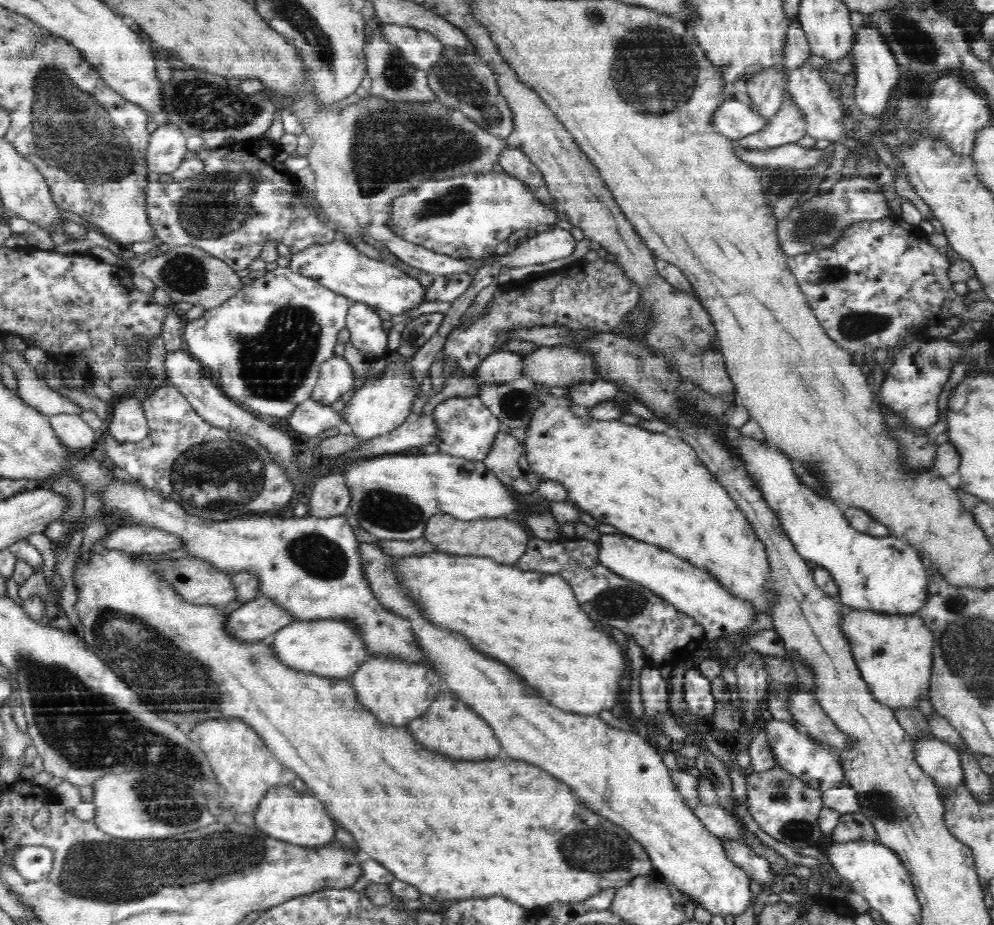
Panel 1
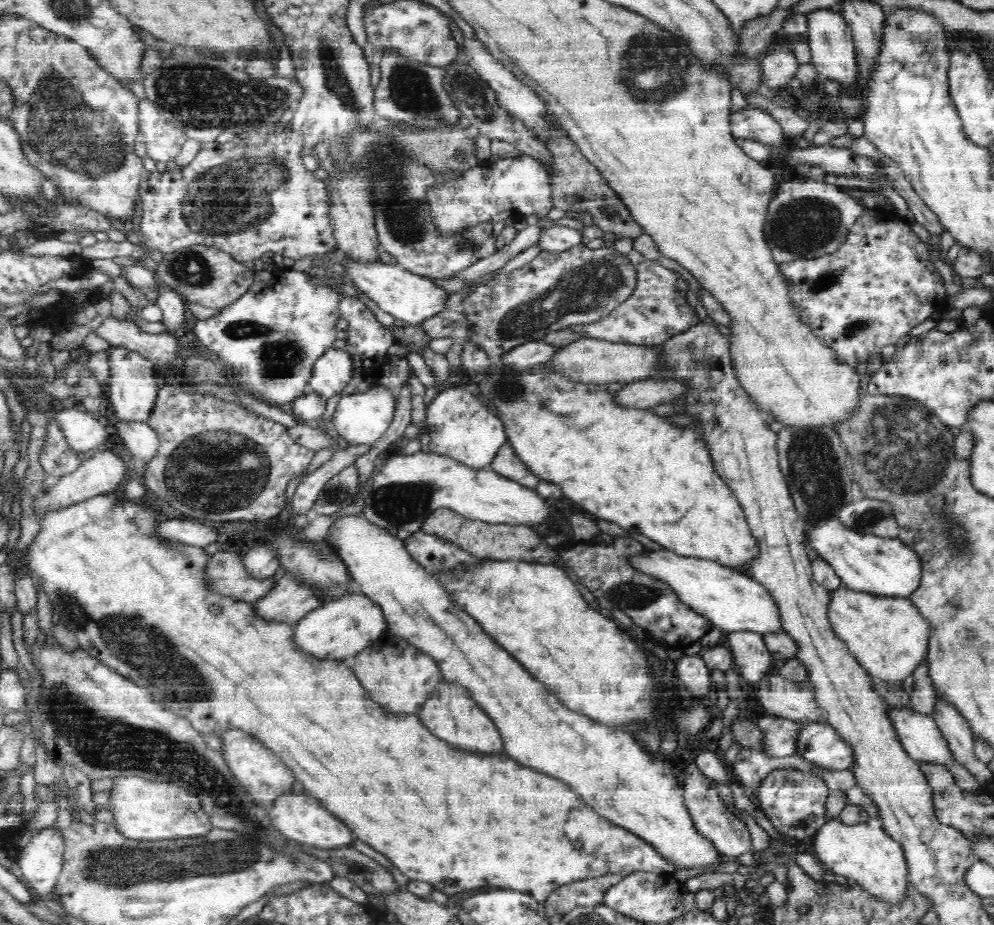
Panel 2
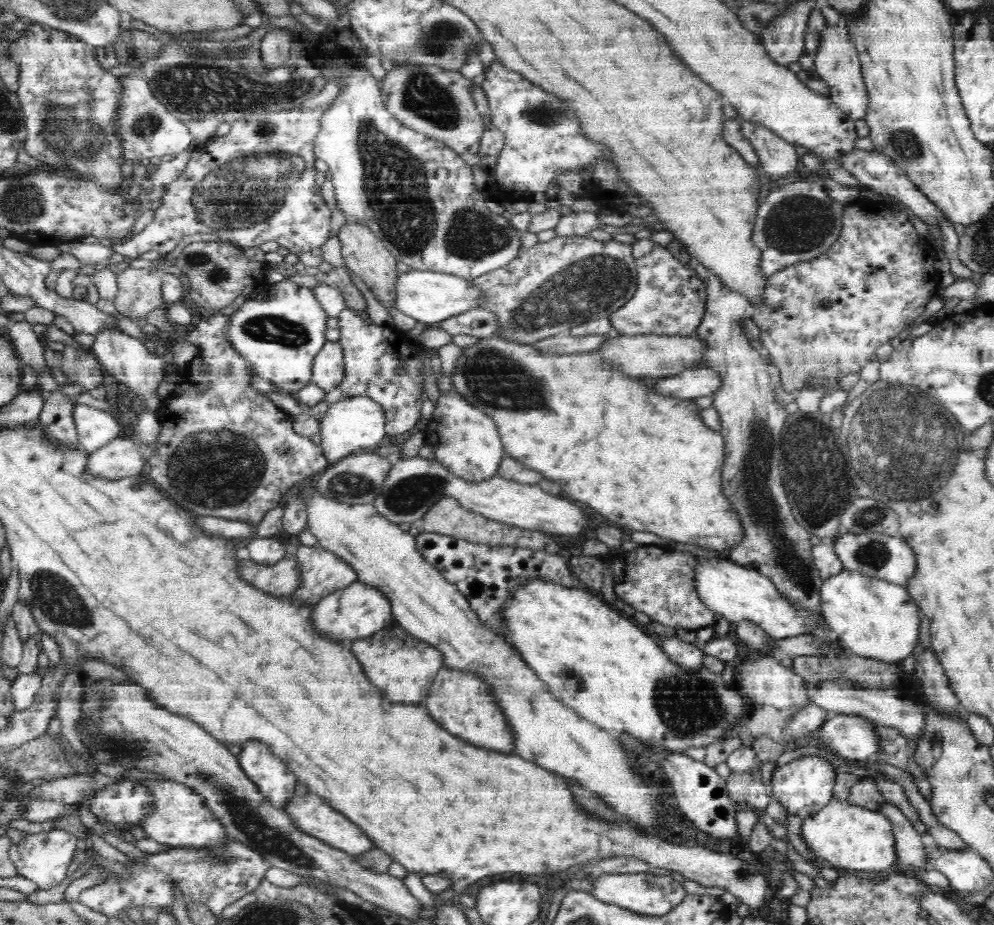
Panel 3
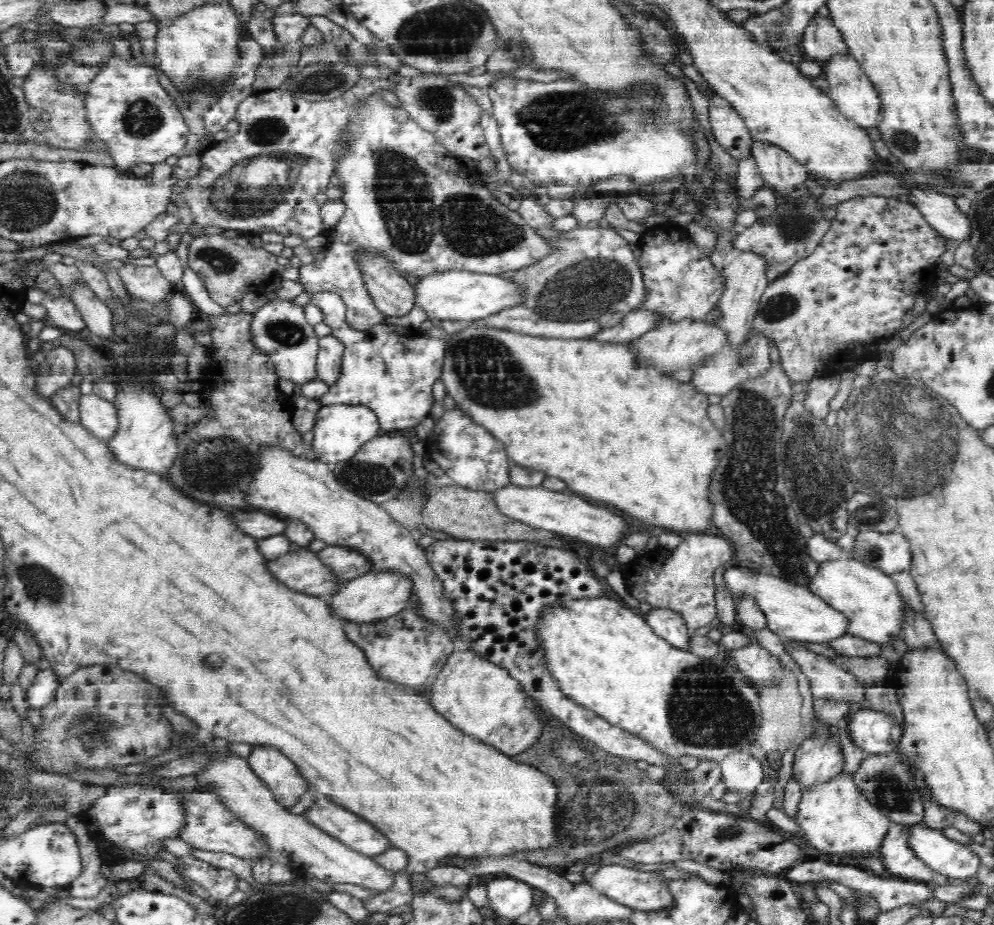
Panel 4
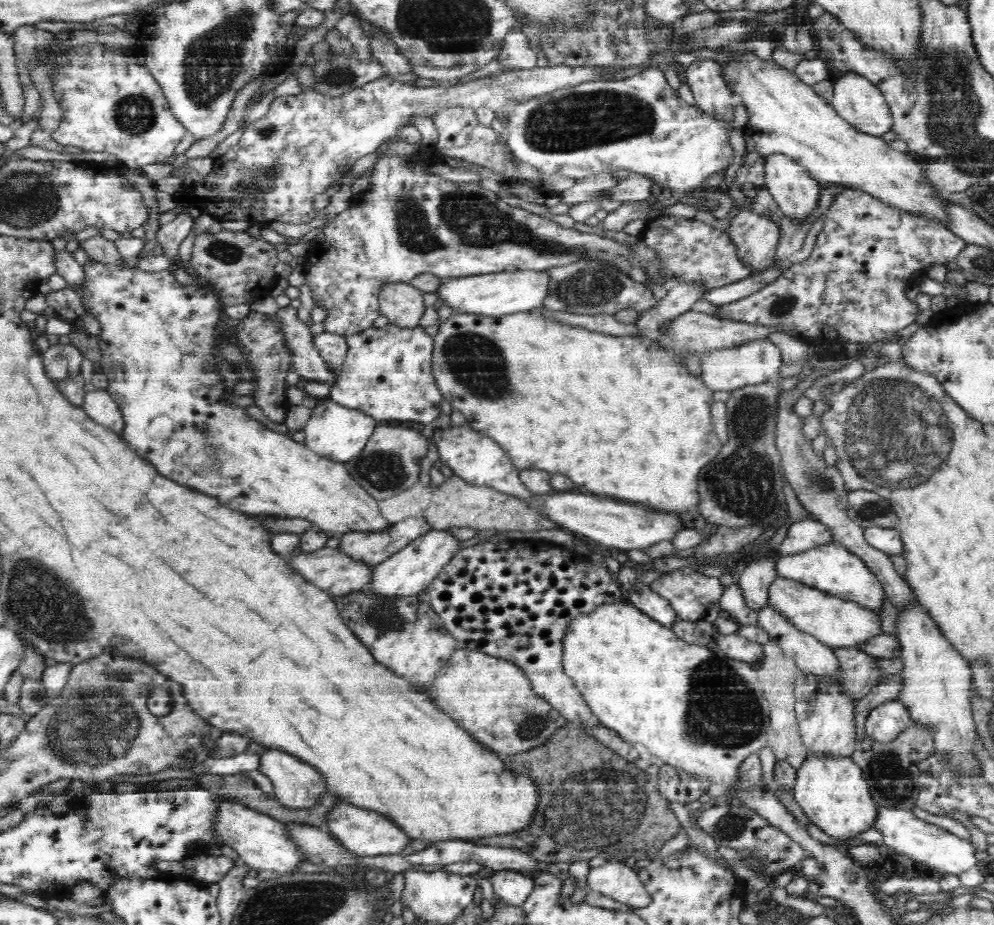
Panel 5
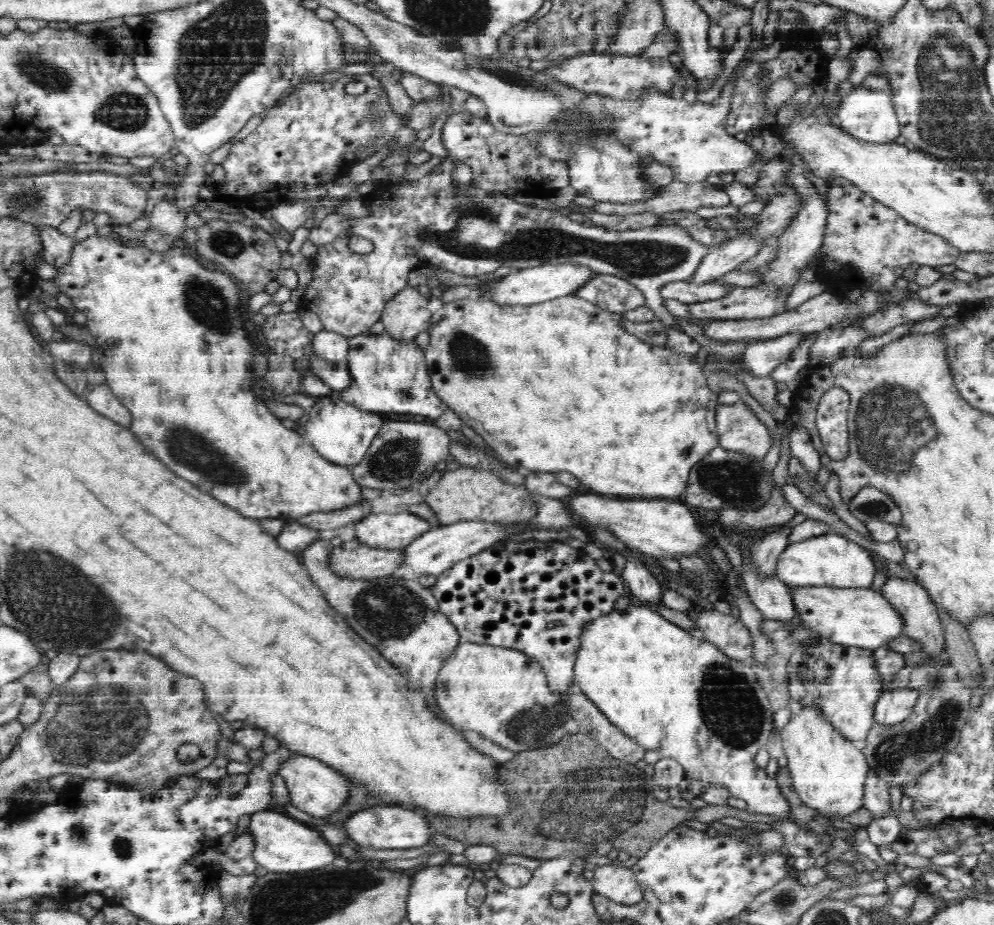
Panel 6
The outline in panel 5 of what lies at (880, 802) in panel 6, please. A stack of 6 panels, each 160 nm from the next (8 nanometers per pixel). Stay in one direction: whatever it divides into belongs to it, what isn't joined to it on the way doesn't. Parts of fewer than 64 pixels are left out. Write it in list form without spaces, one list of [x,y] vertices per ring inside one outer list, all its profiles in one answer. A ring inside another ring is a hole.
[[[876,803],[875,808],[876,816],[872,826],[882,833],[882,848],[887,851],[894,850],[905,860],[923,862],[938,875],[945,873],[960,875],[978,862],[976,849],[972,847],[970,841],[958,838],[940,827],[916,818],[912,811],[882,803]]]

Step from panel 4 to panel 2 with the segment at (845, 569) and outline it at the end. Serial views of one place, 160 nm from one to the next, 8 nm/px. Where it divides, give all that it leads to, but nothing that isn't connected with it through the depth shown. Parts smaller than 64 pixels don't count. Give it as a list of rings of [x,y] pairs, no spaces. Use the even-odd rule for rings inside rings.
[[[840,586],[830,592],[828,618],[836,635],[848,645],[849,652],[871,678],[903,682],[908,676],[913,676],[927,658],[931,626],[910,598],[848,591],[848,588]]]

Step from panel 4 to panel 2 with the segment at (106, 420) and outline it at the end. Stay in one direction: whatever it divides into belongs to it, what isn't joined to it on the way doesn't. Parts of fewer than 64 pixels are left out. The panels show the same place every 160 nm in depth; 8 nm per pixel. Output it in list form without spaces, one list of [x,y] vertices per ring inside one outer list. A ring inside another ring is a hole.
[[[79,405],[69,406],[54,417],[66,442],[78,453],[100,449],[108,438],[114,437],[111,421],[100,419]]]

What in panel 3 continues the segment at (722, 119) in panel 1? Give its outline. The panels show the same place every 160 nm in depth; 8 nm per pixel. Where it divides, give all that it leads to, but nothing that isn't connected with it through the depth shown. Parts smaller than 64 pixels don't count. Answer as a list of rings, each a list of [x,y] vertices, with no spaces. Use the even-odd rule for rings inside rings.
[[[742,122],[741,134],[752,144],[758,155],[760,173],[776,180],[796,170],[798,166],[796,148],[770,129],[760,128],[750,122]]]

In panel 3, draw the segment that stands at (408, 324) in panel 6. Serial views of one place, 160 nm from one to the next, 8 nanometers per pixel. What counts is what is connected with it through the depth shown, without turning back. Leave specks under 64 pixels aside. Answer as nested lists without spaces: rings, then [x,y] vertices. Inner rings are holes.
[[[348,222],[340,227],[336,235],[342,245],[342,254],[345,261],[345,266],[351,272],[356,273],[365,282],[368,289],[372,290],[377,296],[377,300],[384,307],[395,305],[396,289],[395,284],[398,282],[398,269],[396,268],[397,258],[394,258],[386,250],[383,242],[372,233],[366,225],[352,224]]]

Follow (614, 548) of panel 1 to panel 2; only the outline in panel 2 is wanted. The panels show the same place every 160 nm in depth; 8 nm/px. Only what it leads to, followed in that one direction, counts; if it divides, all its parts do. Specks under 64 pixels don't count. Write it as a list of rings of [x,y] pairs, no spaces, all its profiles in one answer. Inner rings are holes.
[[[665,550],[647,551],[639,557],[632,557],[632,567],[668,583],[679,596],[680,602],[704,615],[704,618],[722,632],[750,630],[763,635],[783,632],[782,622],[779,621],[779,608],[768,593],[768,588],[756,582],[748,573],[734,571],[717,561],[679,556]]]

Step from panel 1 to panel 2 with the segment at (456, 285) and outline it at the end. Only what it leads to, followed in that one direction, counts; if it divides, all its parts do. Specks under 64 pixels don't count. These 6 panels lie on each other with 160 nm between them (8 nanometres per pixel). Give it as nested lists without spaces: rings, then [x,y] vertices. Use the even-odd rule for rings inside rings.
[[[528,225],[526,228],[516,233],[515,238],[508,244],[504,245],[500,250],[496,251],[496,254],[491,254],[488,258],[481,258],[474,265],[464,269],[463,272],[456,273],[452,280],[458,280],[458,282],[472,282],[484,276],[484,274],[490,274],[490,272],[502,268],[509,260],[512,260],[517,254],[520,254],[537,244],[542,227],[539,225]]]

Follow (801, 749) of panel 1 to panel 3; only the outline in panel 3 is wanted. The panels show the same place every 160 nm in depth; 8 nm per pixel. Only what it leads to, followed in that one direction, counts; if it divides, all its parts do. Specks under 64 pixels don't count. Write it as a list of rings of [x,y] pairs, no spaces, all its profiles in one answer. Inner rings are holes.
[[[837,713],[818,728],[818,736],[831,752],[841,758],[864,761],[880,750],[878,727],[871,719],[850,713]]]

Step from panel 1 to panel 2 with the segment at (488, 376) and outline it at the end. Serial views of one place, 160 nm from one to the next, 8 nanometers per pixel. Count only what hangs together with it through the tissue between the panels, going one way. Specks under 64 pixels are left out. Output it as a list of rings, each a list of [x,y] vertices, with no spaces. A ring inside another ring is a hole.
[[[532,341],[504,353],[500,356],[501,364],[505,364],[511,370],[522,372],[540,363],[546,363],[556,351],[559,351],[559,348],[547,343]]]

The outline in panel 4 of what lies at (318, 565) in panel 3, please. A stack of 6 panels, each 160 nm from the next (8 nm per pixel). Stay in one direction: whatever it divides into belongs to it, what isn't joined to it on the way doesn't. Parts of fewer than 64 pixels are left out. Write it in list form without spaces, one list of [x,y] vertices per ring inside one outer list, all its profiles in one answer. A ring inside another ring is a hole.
[[[328,545],[320,551],[320,559],[339,572],[344,581],[352,581],[373,570],[374,561],[354,547]]]

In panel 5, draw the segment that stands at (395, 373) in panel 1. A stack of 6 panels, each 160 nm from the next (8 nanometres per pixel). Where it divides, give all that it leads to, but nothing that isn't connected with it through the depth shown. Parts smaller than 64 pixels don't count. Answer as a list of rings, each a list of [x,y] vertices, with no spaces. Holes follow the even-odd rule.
[[[330,398],[318,401],[312,409],[312,414],[303,428],[305,442],[310,450],[316,454],[328,457],[330,460],[345,463],[353,458],[358,458],[366,448],[368,439],[376,430],[377,420],[363,412],[349,409],[334,402]]]

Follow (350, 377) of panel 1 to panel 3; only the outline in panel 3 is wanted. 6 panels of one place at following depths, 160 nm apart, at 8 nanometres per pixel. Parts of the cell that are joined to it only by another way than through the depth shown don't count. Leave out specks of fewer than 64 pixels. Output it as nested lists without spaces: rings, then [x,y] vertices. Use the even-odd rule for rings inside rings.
[[[326,341],[313,362],[311,382],[327,393],[344,380],[343,348],[339,341]]]

